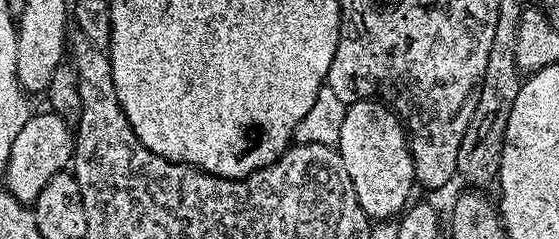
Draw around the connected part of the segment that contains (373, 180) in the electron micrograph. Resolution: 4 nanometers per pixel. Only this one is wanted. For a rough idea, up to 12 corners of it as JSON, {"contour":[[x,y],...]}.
{"contour":[[377,99],[349,105],[336,147],[371,221],[416,188],[406,129]]}

